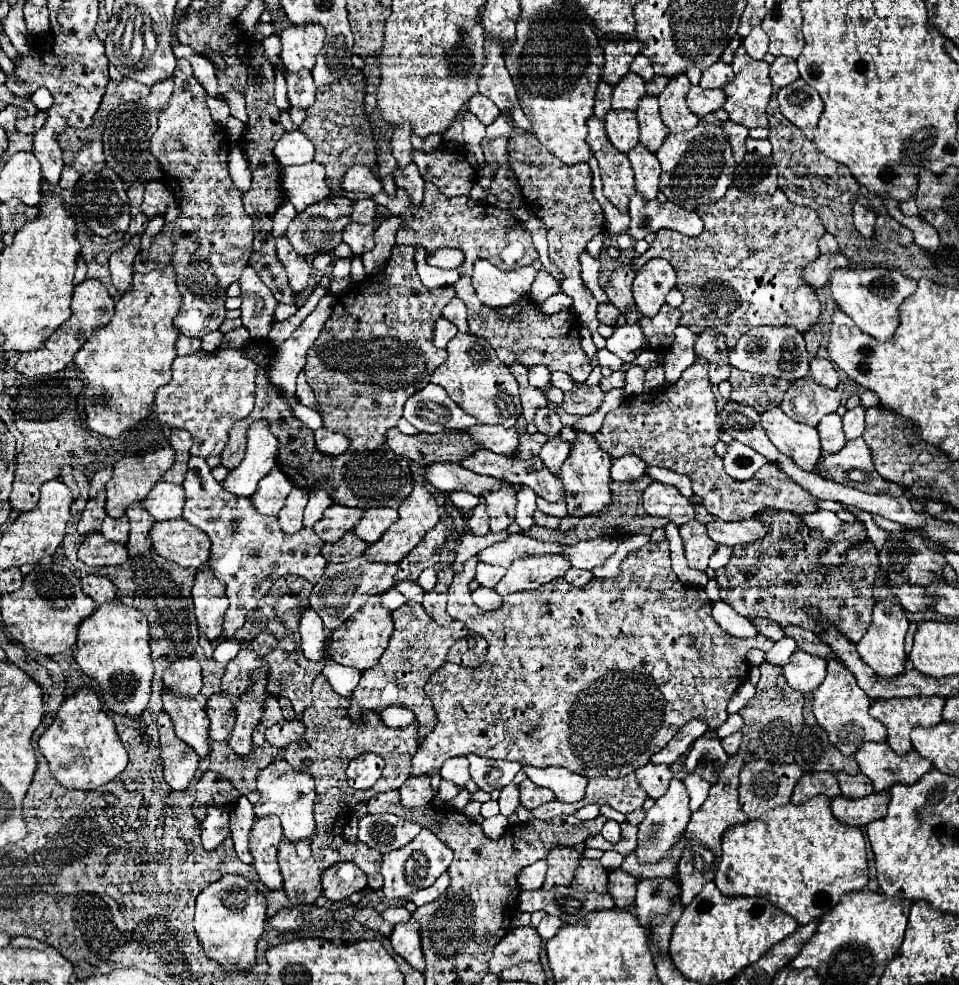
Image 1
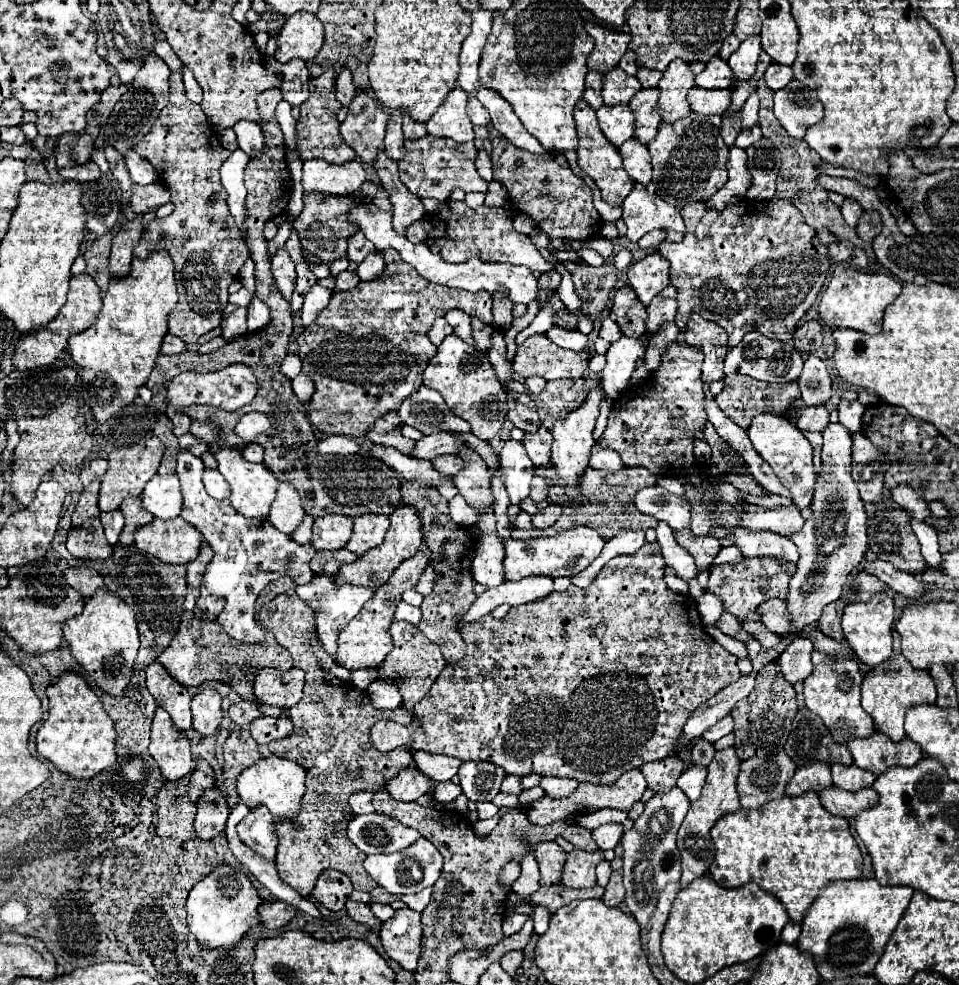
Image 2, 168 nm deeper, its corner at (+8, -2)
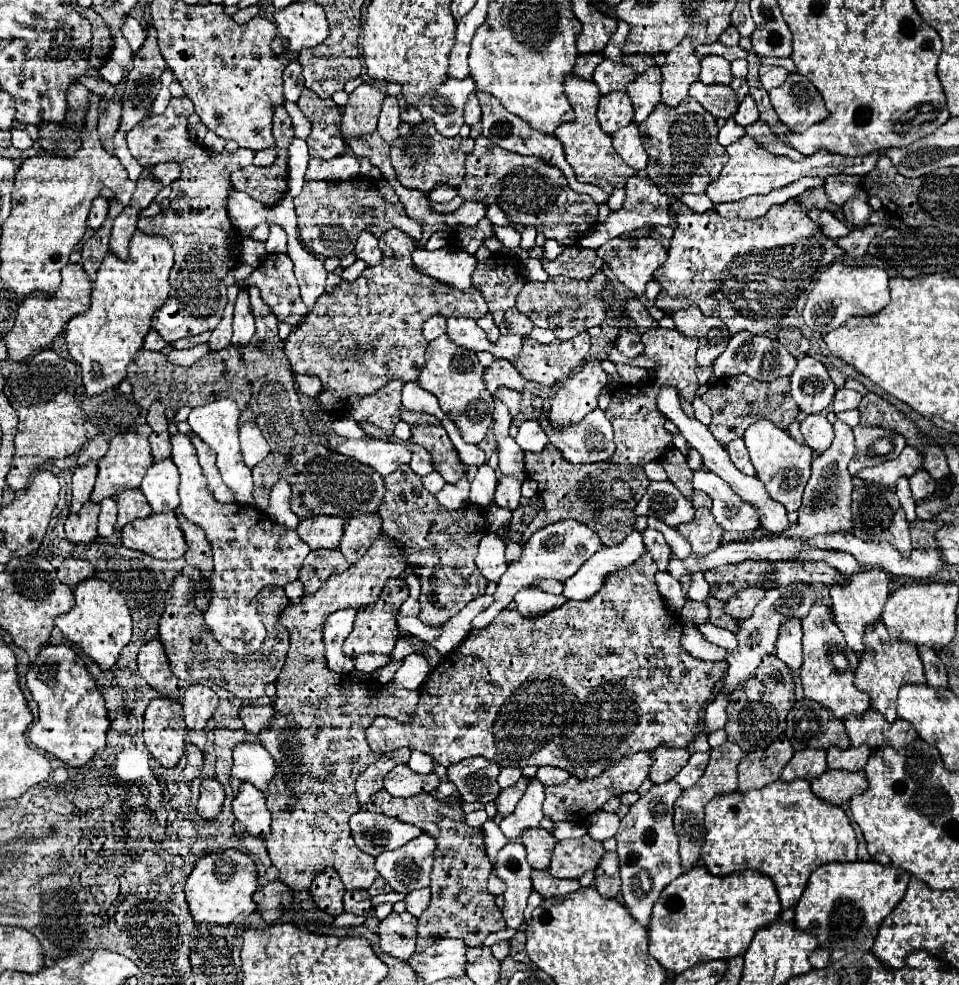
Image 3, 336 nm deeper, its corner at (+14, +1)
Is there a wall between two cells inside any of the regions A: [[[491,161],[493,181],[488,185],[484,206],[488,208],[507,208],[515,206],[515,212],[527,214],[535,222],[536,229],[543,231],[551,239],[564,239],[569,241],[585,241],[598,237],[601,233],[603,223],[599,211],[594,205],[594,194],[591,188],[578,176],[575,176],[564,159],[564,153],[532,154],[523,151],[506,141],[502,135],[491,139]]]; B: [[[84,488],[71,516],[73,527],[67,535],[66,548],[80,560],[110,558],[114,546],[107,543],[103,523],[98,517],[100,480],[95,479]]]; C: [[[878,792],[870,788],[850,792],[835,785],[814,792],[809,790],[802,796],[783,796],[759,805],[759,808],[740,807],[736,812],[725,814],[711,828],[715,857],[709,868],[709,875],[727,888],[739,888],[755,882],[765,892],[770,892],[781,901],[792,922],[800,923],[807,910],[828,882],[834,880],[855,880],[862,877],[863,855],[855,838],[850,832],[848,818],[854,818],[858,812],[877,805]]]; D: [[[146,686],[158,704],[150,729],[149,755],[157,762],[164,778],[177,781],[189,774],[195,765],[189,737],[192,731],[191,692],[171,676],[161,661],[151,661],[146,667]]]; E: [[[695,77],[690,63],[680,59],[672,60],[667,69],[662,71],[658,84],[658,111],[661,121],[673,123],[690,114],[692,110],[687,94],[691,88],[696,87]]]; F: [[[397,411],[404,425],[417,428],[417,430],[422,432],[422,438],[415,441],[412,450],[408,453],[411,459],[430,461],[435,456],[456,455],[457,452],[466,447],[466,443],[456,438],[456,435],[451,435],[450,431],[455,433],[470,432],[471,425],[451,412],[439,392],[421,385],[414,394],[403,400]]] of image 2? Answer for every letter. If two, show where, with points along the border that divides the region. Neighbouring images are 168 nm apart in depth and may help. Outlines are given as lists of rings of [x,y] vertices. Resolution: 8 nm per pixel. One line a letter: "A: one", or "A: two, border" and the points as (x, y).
A: two, border (493, 181), (498, 181), (506, 189), (507, 202), (509, 204)
B: two, border (97, 517), (89, 517), (73, 527)
C: two, border (818, 792), (818, 800), (828, 811), (833, 814), (842, 815), (846, 819)
D: two, border (158, 707), (161, 706), (168, 713), (172, 723), (177, 728), (188, 734)
E: one
F: two, border (449, 431), (436, 431), (422, 435)

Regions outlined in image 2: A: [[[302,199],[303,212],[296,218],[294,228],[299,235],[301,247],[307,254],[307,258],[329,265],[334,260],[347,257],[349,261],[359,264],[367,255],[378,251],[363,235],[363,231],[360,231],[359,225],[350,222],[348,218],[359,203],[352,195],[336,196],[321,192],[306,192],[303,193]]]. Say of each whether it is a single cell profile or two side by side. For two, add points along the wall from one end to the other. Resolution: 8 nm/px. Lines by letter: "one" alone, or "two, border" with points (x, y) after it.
A: two, border (359, 231), (347, 241), (347, 256)

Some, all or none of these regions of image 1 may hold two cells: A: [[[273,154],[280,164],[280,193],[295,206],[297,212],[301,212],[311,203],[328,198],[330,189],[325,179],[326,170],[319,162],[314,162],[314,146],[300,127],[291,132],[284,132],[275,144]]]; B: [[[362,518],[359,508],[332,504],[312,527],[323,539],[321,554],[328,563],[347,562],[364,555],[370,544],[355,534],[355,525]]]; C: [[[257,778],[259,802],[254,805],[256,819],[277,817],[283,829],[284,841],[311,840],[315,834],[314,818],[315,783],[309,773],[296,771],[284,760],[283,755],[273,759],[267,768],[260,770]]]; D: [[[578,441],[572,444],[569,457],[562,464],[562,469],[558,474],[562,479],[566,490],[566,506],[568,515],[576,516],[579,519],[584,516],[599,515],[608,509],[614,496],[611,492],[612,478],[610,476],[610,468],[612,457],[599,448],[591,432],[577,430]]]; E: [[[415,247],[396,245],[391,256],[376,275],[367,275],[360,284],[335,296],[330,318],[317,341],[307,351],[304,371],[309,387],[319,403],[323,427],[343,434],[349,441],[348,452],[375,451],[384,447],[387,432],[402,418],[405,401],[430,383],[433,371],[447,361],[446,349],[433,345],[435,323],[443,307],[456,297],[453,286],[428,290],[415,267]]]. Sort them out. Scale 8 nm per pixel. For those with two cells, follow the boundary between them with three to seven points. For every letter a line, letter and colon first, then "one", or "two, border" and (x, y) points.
A: two, border (313, 161), (296, 164), (280, 165)
B: two, border (353, 530), (350, 529), (335, 541), (325, 541), (323, 543)
C: one
D: one
E: one

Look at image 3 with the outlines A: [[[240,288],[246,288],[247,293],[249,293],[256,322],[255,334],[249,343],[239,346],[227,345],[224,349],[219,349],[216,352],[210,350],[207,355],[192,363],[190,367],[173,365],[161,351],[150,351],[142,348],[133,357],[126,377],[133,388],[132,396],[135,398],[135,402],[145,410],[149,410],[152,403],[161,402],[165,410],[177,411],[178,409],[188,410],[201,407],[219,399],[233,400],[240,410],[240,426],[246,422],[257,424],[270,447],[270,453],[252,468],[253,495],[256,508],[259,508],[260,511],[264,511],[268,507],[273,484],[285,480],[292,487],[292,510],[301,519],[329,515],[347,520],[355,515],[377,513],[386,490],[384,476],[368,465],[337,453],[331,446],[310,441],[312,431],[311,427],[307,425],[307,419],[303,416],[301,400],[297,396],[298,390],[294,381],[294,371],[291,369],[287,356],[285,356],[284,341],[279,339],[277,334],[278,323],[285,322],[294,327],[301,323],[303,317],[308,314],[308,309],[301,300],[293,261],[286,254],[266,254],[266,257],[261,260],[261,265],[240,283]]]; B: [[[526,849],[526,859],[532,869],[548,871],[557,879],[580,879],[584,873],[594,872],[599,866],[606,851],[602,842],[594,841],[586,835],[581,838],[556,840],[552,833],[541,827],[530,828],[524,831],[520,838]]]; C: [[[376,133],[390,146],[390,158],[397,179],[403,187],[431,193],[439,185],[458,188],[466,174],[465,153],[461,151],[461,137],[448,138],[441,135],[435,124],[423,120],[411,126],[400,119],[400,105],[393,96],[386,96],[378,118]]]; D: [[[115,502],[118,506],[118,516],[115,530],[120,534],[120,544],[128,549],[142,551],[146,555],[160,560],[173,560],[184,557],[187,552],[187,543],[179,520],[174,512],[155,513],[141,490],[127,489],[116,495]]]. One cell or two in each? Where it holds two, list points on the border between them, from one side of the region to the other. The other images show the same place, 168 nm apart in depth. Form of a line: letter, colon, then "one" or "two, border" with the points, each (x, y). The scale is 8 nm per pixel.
A: two, border (245, 287), (254, 284), (258, 288), (261, 299), (272, 310), (272, 313), (279, 322)
B: two, border (556, 840), (547, 867), (548, 870)
C: two, border (401, 121), (397, 127), (398, 135), (389, 145)
D: two, border (151, 511), (147, 516), (128, 522), (120, 532)

